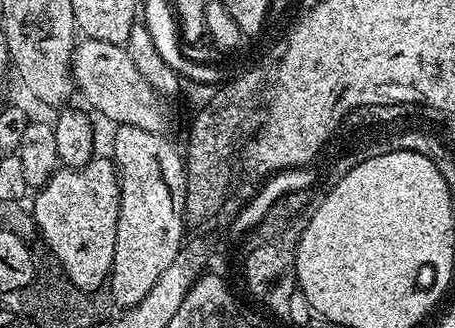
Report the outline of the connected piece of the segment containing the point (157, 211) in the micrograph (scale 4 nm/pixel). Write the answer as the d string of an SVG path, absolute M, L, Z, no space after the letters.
M116 126L115 155L113 162L119 173L119 216L117 217L117 241L113 245L113 265L109 276L114 302L120 308L134 307L142 301L145 293L157 285L157 277L171 262L177 253L183 250L183 206L187 192L187 168L184 156L165 139L158 131L146 131L136 127Z

